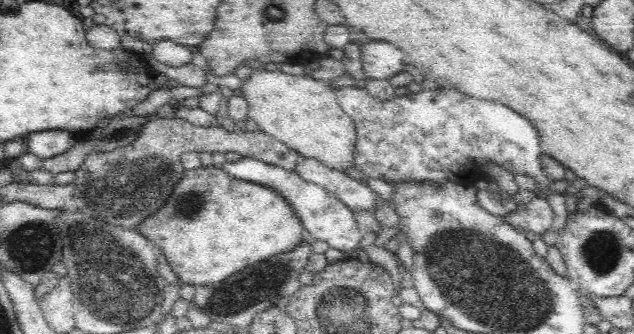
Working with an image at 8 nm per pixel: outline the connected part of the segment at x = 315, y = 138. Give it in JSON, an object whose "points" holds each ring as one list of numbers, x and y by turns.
{"points":[[266,67,250,69,249,76,241,80,239,89,242,98,248,103,247,116,258,125,259,130,293,148,301,157,315,158,330,168,343,171,354,164,352,154,356,142,356,129,352,119,342,111,342,107,336,101,332,87,304,74,290,74,280,69,270,70]]}

